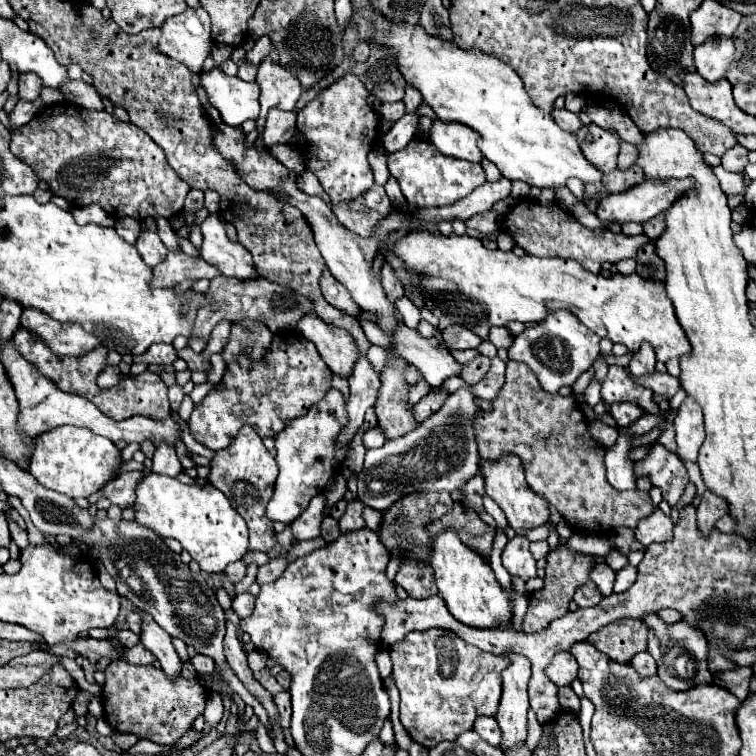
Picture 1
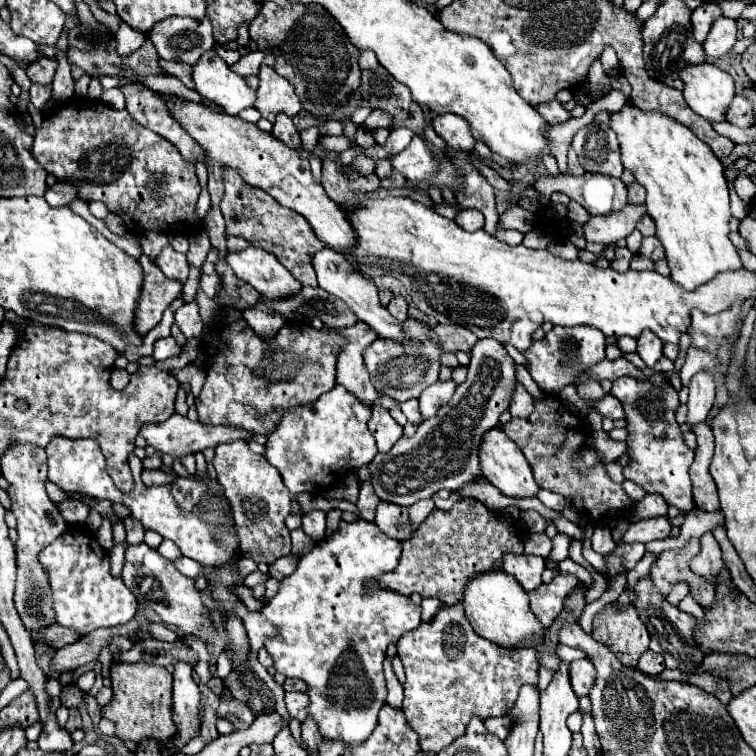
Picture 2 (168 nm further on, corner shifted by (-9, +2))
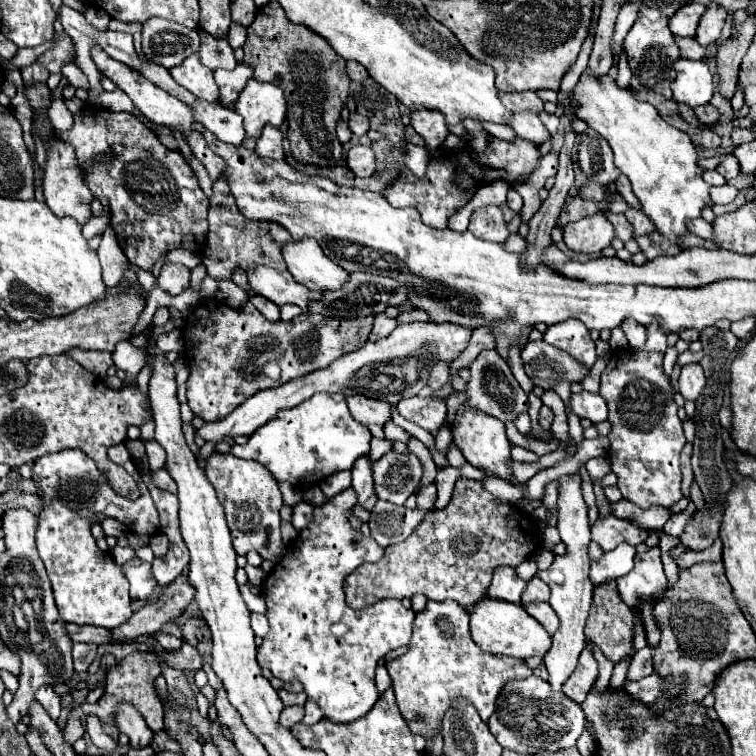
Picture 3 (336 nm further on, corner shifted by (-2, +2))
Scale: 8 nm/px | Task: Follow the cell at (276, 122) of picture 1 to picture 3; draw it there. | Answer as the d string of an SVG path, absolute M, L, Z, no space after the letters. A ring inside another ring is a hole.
M266 126L262 136L256 140L256 156L258 158L272 158L272 160L282 160L284 150L282 150L282 132L278 128Z

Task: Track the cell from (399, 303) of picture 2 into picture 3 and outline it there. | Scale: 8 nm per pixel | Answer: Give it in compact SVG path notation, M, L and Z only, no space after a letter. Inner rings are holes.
M378 314L376 320L374 320L374 328L372 328L368 340L370 340L370 342L382 340L382 338L386 338L394 328L396 328L396 320L394 320L394 318L388 318L386 314Z

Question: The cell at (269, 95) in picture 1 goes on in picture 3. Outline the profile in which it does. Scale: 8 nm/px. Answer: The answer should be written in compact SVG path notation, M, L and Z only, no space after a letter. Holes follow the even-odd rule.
M250 78L240 92L234 110L244 118L246 138L252 140L258 140L266 124L278 128L286 120L286 100L282 90L274 84L256 82L254 78Z

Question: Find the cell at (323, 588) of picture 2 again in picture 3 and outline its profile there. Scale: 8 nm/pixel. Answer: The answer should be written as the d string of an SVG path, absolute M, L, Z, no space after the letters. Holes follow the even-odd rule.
M350 486L334 498L326 500L322 506L314 506L314 520L300 532L298 540L286 548L290 552L286 552L284 558L274 564L274 570L266 576L262 586L270 632L264 636L258 648L258 664L268 668L284 682L300 680L308 698L316 700L324 710L324 716L334 722L358 720L376 704L380 698L380 692L374 684L374 670L378 660L384 658L390 650L410 644L414 622L414 612L404 608L398 600L380 600L362 610L352 610L344 602L344 578L360 564L376 562L384 554L384 548L378 546L374 538L364 538L350 526L348 518L356 502L356 492Z

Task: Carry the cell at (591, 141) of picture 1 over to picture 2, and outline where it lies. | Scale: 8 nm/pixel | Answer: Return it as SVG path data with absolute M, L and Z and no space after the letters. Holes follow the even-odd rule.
M591 122L573 136L571 146L587 172L621 178L621 148L617 134L609 128L609 124Z

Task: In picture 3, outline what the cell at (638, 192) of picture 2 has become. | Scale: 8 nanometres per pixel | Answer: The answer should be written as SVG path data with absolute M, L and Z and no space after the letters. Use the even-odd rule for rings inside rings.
M630 208L624 216L630 220L630 224L632 224L632 228L634 228L634 238L644 236L644 234L650 234L650 232L656 230L654 224L650 224L650 218L648 218L644 212L640 212L640 210Z

